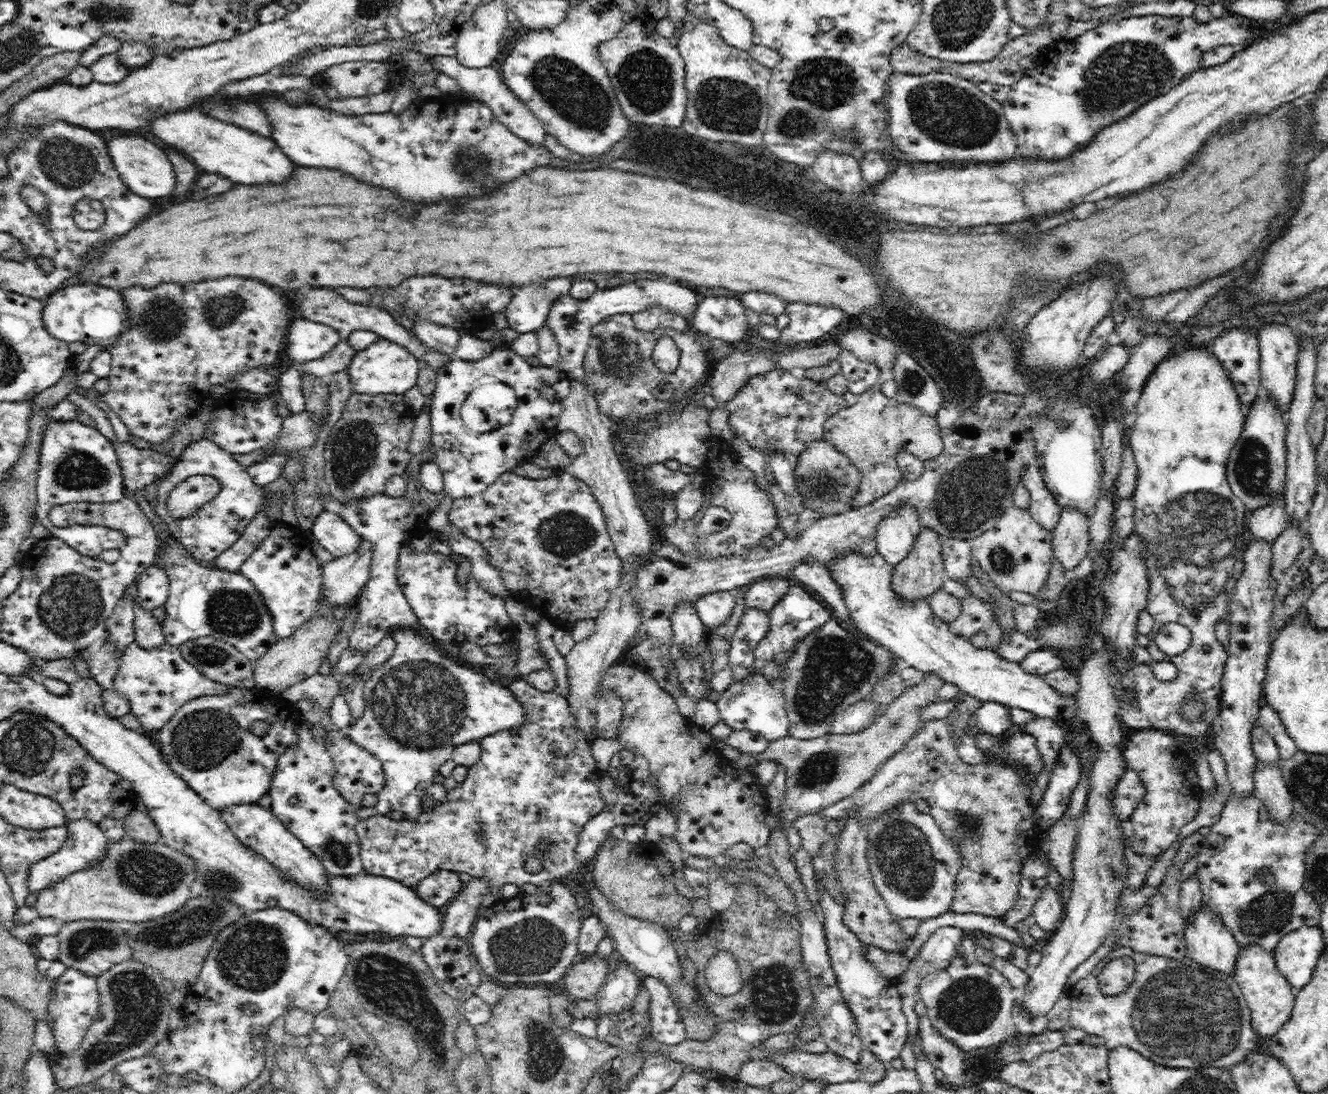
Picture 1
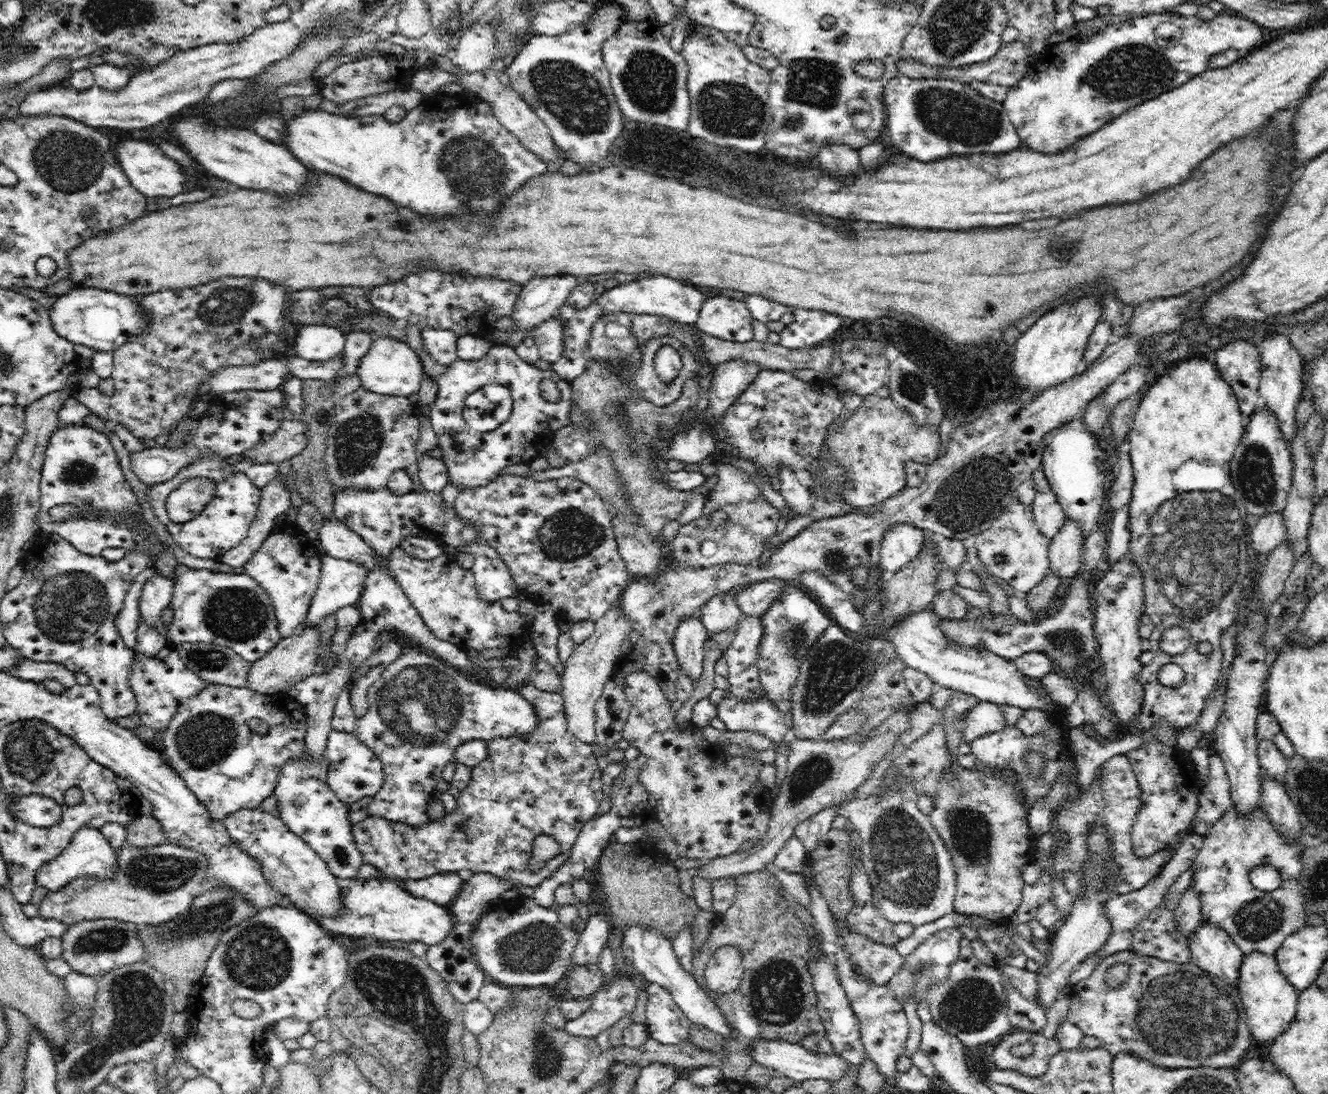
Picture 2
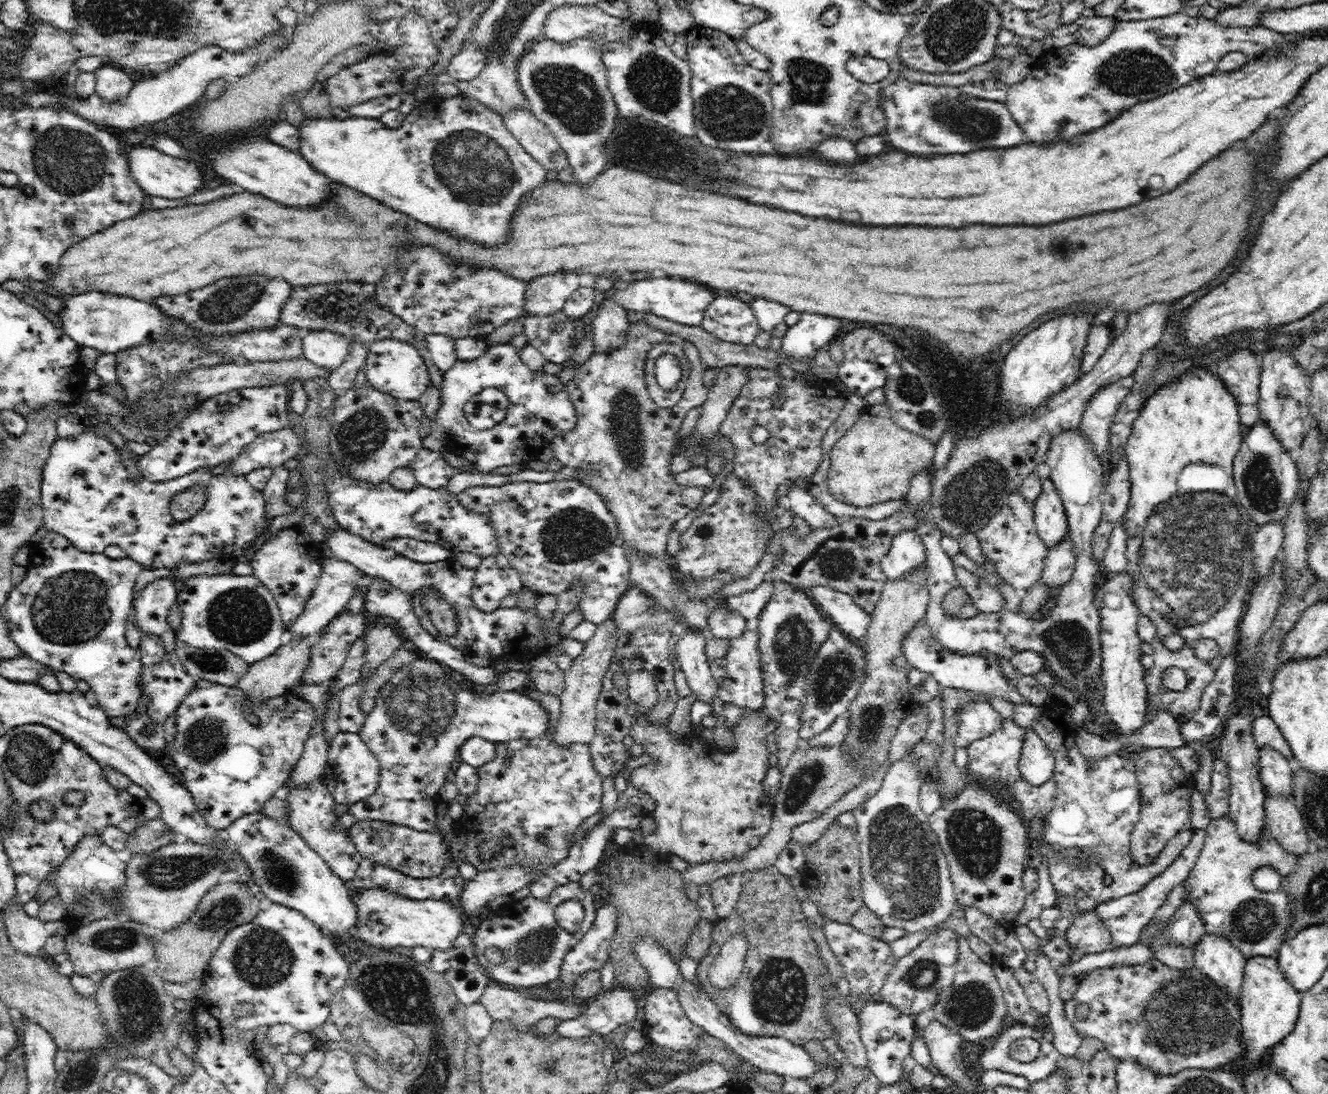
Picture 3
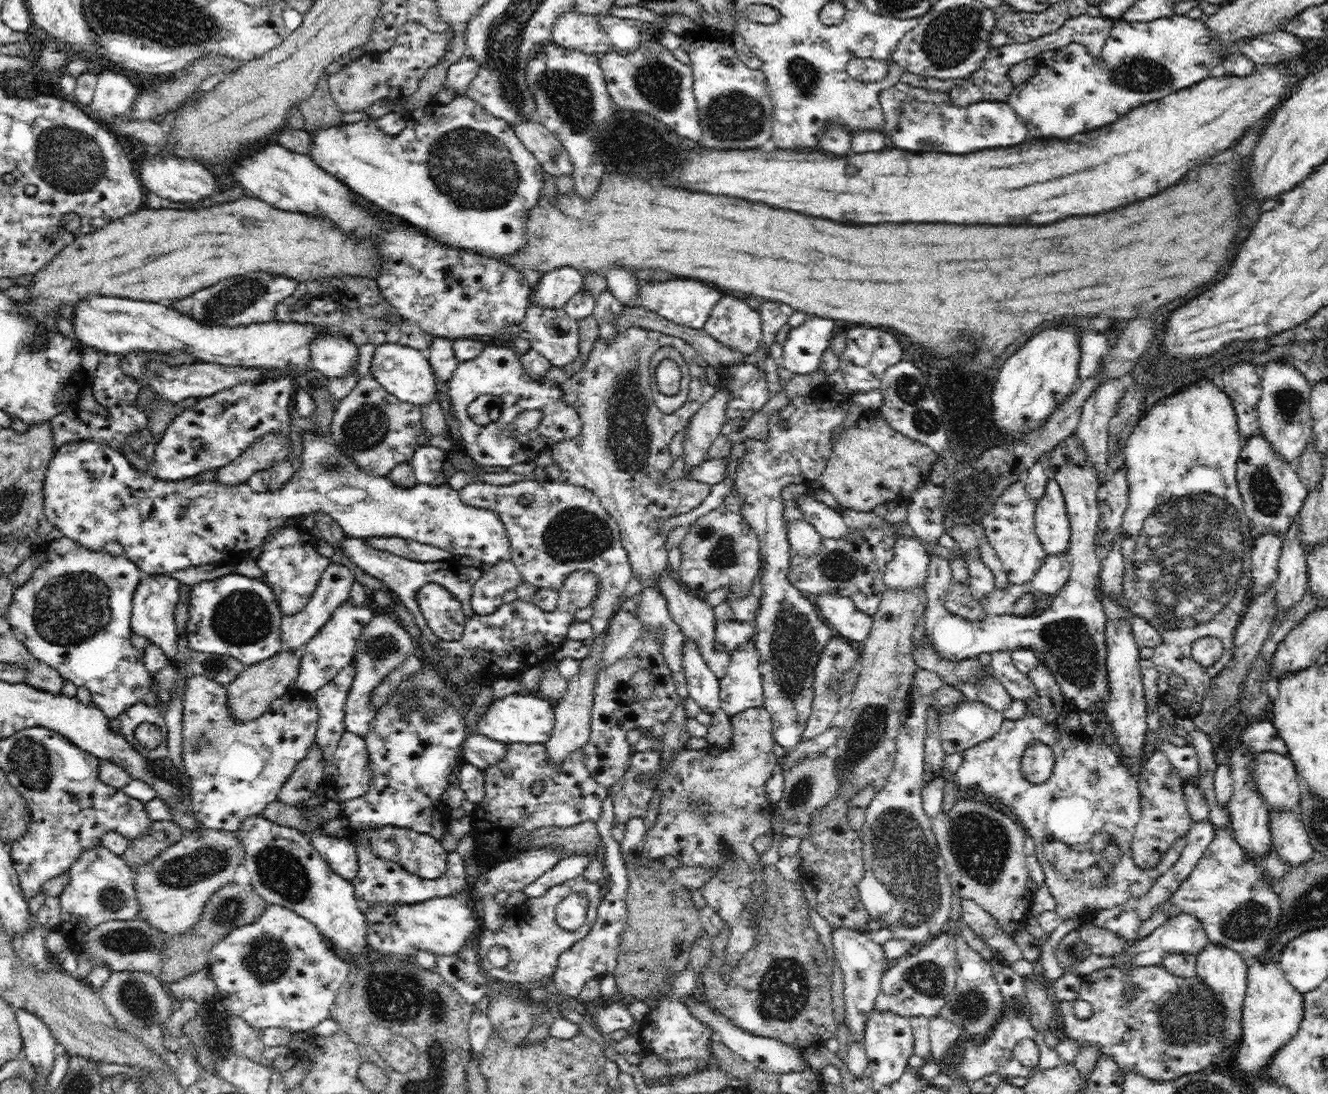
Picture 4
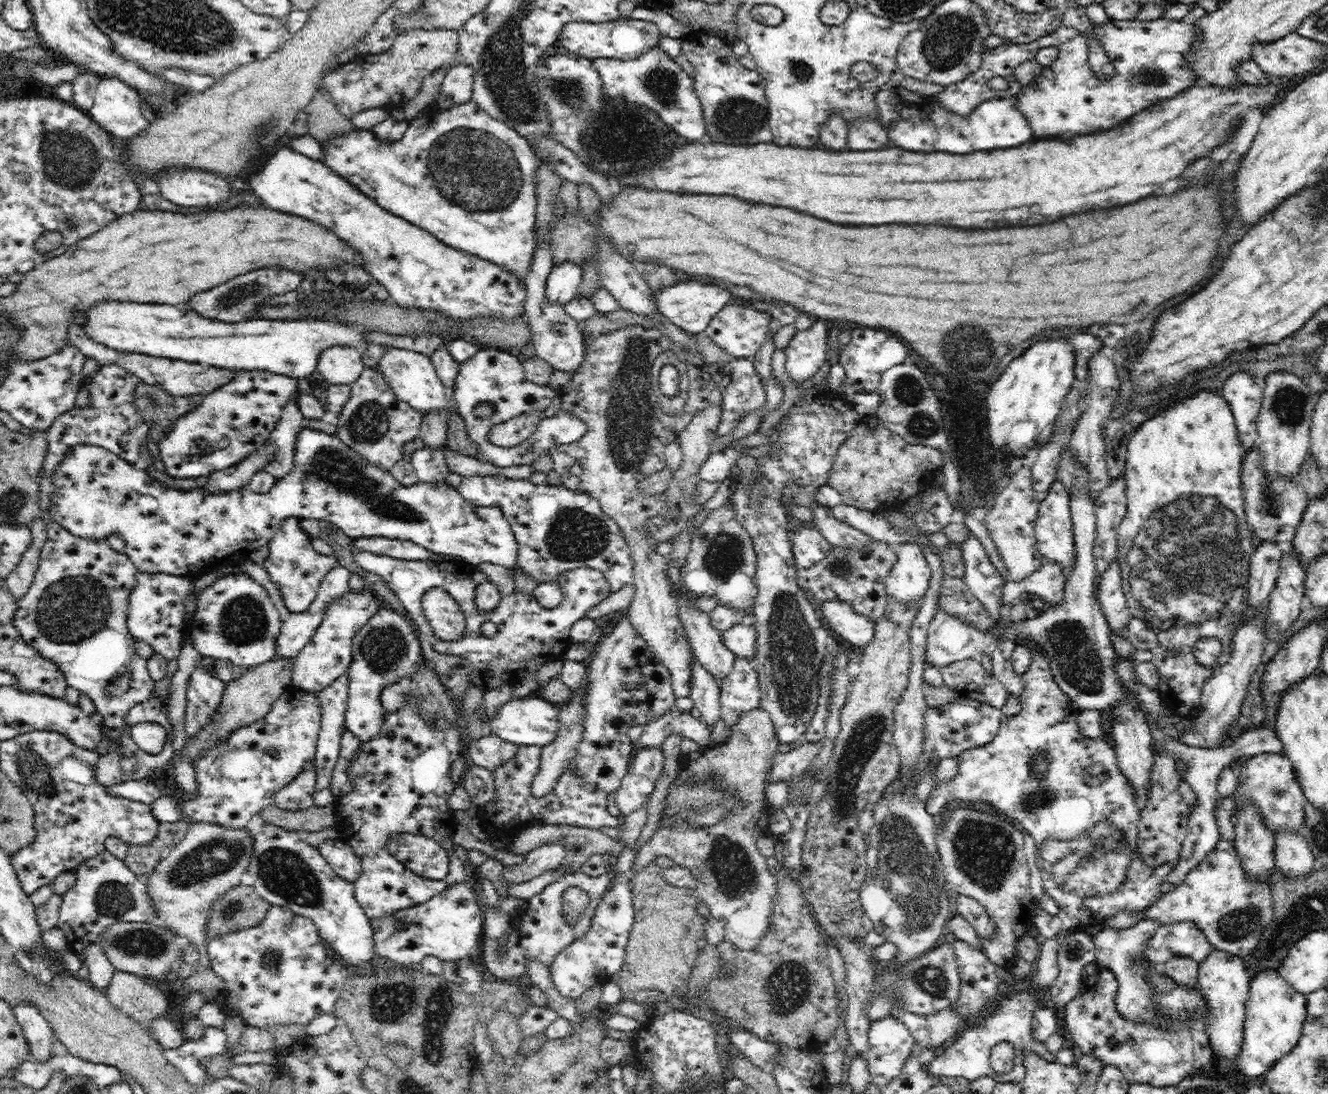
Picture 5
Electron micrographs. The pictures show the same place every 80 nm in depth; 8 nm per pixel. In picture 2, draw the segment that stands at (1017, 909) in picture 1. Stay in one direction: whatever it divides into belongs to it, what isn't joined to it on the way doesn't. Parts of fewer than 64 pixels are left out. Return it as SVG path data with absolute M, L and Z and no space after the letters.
M1043 869L1041 877L1036 884L1025 884L1022 890L1022 900L1018 910L1005 923L1009 926L1016 926L1036 919L1036 912L1040 904L1048 902L1052 898L1052 879L1046 869Z

